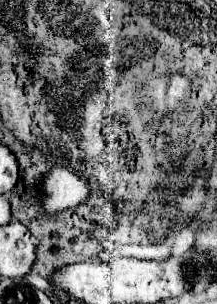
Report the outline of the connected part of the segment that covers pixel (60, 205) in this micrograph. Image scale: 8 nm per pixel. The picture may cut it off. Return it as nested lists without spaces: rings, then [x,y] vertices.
[[[54,167],[44,179],[48,179],[48,187],[44,187],[44,209],[54,215],[68,207],[76,207],[88,197],[88,185],[68,171],[68,167]]]

